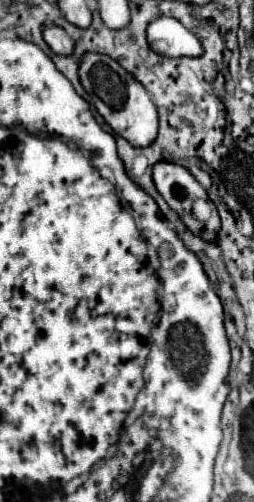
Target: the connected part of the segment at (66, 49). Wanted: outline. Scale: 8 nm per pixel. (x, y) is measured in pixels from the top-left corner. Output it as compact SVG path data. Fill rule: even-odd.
M44 25L42 29L44 33L44 41L50 45L50 49L58 55L70 55L74 49L74 41L70 39L70 35L58 27L58 25Z

